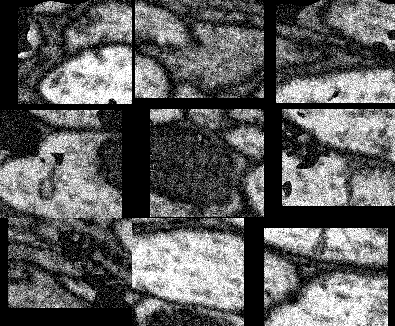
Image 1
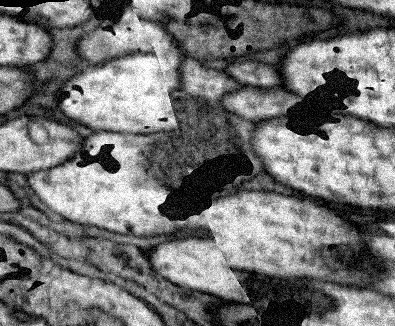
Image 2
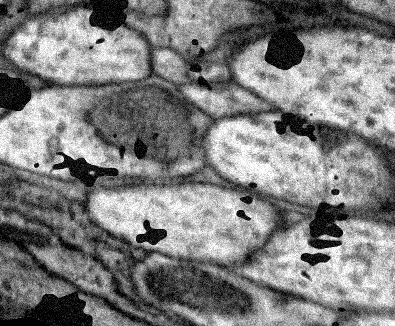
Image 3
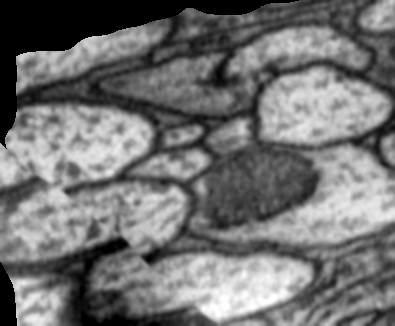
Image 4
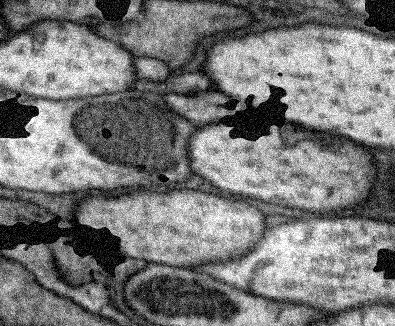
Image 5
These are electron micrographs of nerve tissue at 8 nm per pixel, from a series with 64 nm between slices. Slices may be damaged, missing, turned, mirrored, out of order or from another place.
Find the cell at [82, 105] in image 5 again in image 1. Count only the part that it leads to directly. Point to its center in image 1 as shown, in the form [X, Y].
[177, 174]

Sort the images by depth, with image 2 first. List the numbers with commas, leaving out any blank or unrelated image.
2, 4, 1, 3, 5

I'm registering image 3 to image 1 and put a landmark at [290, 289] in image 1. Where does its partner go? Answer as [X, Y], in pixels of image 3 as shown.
[290, 238]

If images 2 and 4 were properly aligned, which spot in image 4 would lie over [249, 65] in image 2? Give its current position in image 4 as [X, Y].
[173, 129]

